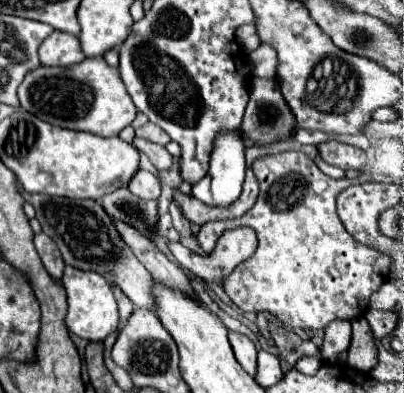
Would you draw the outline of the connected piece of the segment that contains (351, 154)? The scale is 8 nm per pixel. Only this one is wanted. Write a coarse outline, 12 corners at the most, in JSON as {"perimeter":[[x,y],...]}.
{"perimeter":[[325,142],[321,158],[337,168],[361,168],[367,154],[359,148]]}

